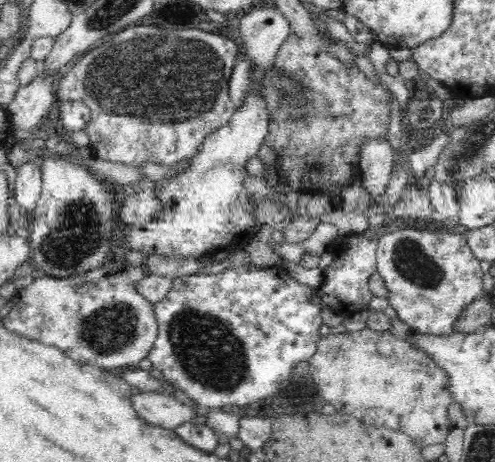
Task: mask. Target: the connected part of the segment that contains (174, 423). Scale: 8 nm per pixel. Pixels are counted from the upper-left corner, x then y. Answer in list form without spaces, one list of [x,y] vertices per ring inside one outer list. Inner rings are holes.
[[[158,392],[131,394],[130,407],[138,418],[150,425],[159,425],[173,431],[178,425],[190,421],[196,414],[175,397]]]

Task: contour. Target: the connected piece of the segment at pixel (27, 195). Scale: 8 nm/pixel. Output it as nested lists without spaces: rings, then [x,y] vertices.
[[[31,160],[16,168],[14,196],[28,217],[41,197],[41,172]]]

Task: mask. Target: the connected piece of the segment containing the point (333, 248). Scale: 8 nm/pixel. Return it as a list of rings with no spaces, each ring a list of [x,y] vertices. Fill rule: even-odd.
[[[368,231],[336,236],[328,248],[332,254],[332,263],[324,270],[324,278],[318,288],[324,308],[330,308],[344,319],[368,309],[374,298],[369,280],[377,274],[377,248],[380,240],[380,233]]]

